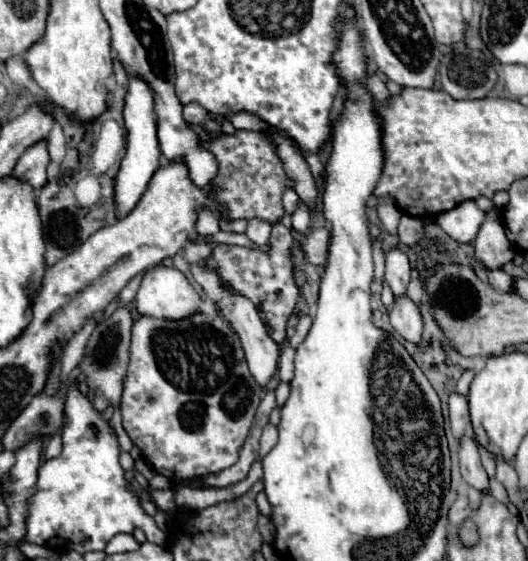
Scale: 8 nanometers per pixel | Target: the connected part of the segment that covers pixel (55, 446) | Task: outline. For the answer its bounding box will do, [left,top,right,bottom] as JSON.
[45,434,62,460]

